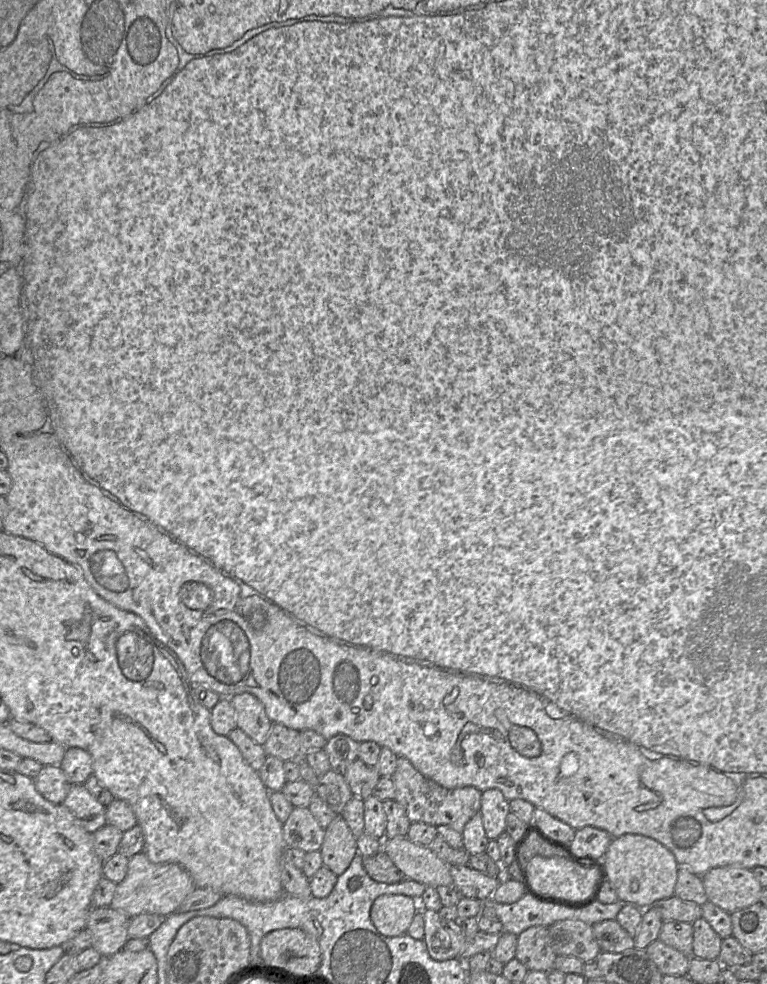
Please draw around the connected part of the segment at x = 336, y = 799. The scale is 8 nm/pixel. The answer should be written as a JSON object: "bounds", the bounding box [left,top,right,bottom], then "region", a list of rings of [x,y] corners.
{"bounds":[315,769,353,815],"region":[[[331,769],[318,776],[315,794],[338,815],[342,813],[347,802],[353,797],[344,775]]]}

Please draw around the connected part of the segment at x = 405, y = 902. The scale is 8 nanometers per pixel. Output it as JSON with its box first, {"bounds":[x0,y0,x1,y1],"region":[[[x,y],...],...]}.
{"bounds":[370,894,416,937],"region":[[[401,894],[377,897],[370,909],[370,919],[384,936],[396,937],[407,933],[416,914],[413,898]]]}

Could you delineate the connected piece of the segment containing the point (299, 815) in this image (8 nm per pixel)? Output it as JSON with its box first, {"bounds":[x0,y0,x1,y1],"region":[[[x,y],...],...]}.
{"bounds":[283,807,325,852],"region":[[[294,807],[289,818],[283,823],[283,838],[286,845],[304,852],[319,851],[324,834],[325,829],[308,807]]]}

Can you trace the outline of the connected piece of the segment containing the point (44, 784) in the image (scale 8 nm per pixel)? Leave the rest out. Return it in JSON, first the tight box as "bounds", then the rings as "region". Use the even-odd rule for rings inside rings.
{"bounds":[32,765,71,804],"region":[[[59,765],[43,766],[37,776],[32,779],[38,792],[54,804],[62,804],[71,786]]]}

